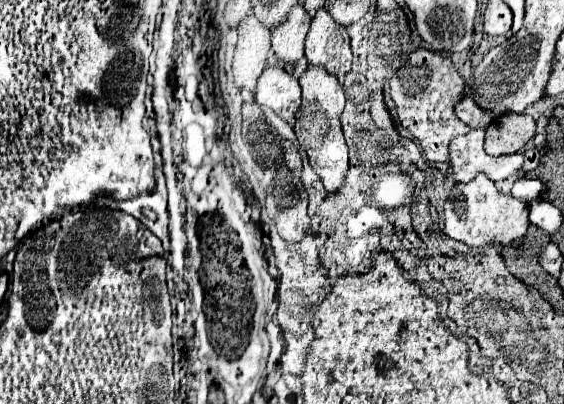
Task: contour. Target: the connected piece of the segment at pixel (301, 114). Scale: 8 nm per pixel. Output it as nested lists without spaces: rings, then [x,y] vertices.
[[[314,65],[306,67],[304,75],[300,77],[300,87],[302,87],[302,105],[296,113],[294,133],[300,145],[306,149],[310,165],[322,179],[324,187],[328,191],[336,191],[342,185],[344,175],[348,171],[348,147],[340,127],[340,113],[344,111],[344,87],[332,73],[326,73],[324,67]]]

